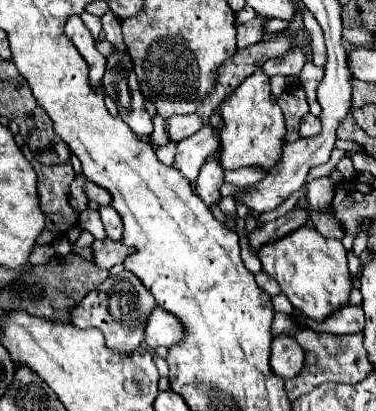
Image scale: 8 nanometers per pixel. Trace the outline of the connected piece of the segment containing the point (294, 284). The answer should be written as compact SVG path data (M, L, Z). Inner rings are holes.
M302 225L294 229L294 233L262 245L256 255L262 263L262 271L276 279L290 303L312 321L324 321L330 313L348 303L352 281L346 249L338 239L324 237L314 227Z

